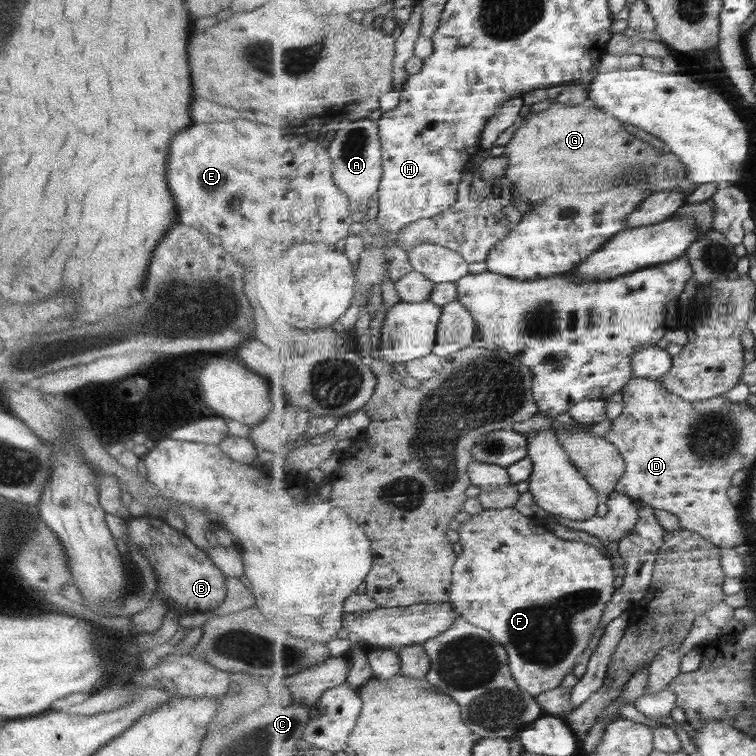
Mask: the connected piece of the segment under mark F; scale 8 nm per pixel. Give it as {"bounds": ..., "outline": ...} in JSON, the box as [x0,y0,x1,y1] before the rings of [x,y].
{"bounds":[450,507,615,696],"outline":[[[514,507],[499,510],[486,509],[479,515],[471,516],[468,521],[461,524],[461,528],[457,530],[459,543],[463,549],[463,553],[458,556],[457,564],[454,567],[453,586],[451,586],[450,603],[461,617],[468,620],[471,624],[484,628],[492,633],[501,644],[507,649],[510,668],[515,680],[527,692],[533,696],[549,692],[563,684],[563,678],[575,668],[579,663],[579,659],[583,657],[583,653],[589,649],[592,638],[596,635],[602,620],[604,620],[604,612],[608,608],[609,601],[613,599],[615,592],[615,575],[613,572],[613,562],[610,564],[610,558],[606,557],[601,550],[597,550],[595,546],[591,546],[587,542],[571,542],[571,540],[563,540],[559,536],[551,533],[541,518],[523,516],[521,512],[517,512]]]}

